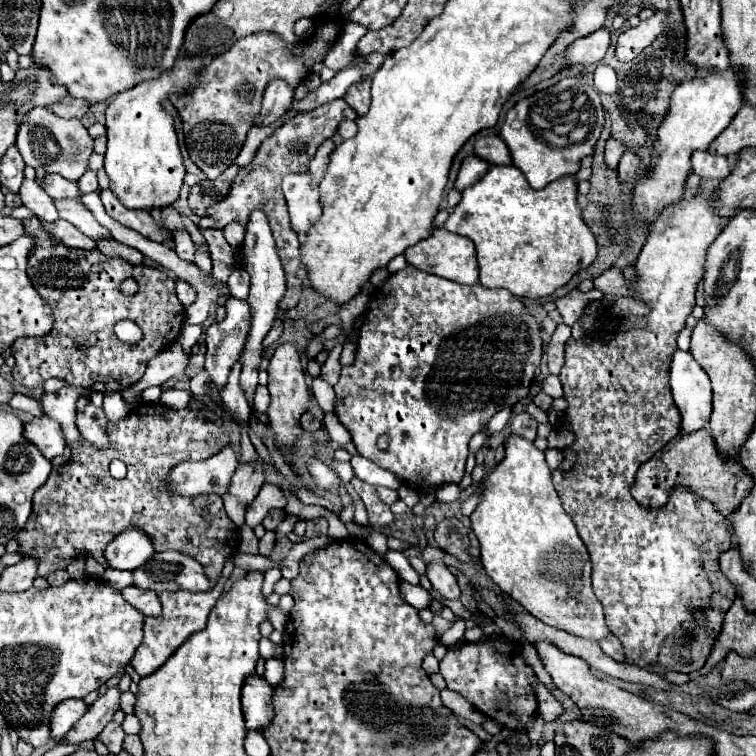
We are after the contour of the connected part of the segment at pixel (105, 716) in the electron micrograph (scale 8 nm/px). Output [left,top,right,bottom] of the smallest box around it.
[62,688,120,744]

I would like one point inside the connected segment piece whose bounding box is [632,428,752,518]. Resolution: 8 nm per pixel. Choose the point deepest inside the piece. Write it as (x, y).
(690, 460)

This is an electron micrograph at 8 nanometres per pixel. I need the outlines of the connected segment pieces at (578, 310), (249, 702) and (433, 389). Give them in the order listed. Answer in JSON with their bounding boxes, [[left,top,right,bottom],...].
[[556,290,602,326],[242,674,272,732],[334,266,542,494]]

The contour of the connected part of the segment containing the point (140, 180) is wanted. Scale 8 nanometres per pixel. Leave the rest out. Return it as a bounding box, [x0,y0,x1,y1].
[104,56,202,210]

